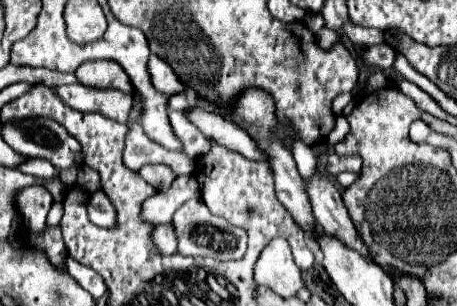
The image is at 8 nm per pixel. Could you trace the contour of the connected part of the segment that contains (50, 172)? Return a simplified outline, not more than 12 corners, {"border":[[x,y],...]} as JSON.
{"border":[[28,159],[18,167],[22,173],[44,181],[56,175],[48,161]]}

